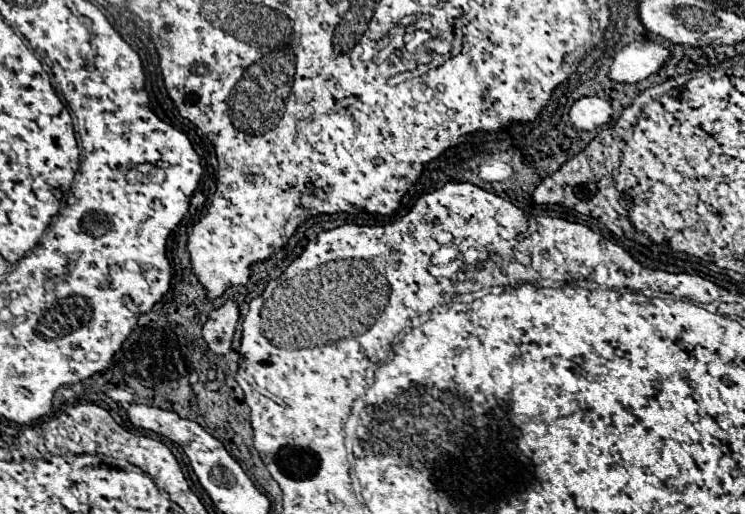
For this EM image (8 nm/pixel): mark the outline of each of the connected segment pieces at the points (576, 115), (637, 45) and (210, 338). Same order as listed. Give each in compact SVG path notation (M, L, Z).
M579 98L571 110L569 110L569 120L577 130L595 130L599 126L605 126L611 120L611 104L603 98Z
M631 42L623 46L609 66L609 78L619 84L637 84L657 72L669 60L669 50L651 42Z
M227 300L223 306L215 308L207 322L203 324L203 338L215 354L227 354L231 350L231 340L239 320L239 308L235 300Z

